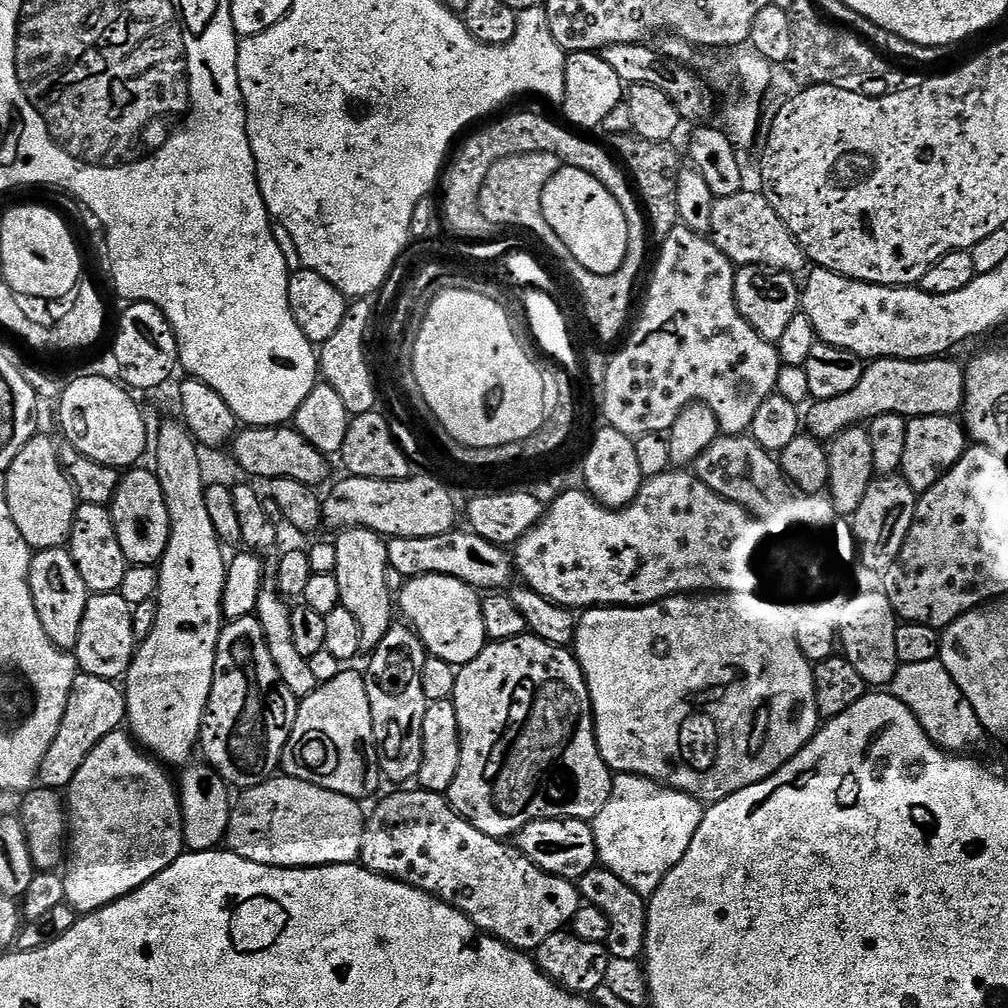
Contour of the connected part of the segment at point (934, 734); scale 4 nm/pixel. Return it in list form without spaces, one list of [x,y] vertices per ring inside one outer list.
[[[939,660],[899,665],[890,685],[892,696],[898,698],[918,718],[932,743],[945,751],[962,752],[985,737],[981,720],[970,702],[958,690],[943,663]]]

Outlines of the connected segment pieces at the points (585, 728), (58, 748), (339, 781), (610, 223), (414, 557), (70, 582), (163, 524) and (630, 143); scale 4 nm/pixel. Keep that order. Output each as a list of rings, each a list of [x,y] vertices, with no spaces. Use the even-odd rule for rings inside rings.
[[[525,634],[509,640],[498,640],[484,645],[484,649],[469,664],[463,665],[457,671],[456,685],[452,691],[452,705],[456,707],[458,714],[458,726],[460,727],[460,765],[454,782],[449,786],[446,799],[452,809],[466,822],[470,822],[482,834],[492,836],[496,840],[515,837],[527,824],[535,820],[586,820],[593,821],[596,815],[606,806],[612,789],[611,768],[606,766],[602,754],[598,750],[596,741],[596,722],[592,714],[592,699],[588,693],[588,684],[580,669],[580,663],[575,655],[567,647],[557,646],[540,640],[531,634]]]
[[[77,673],[58,736],[54,738],[54,742],[50,742],[50,750],[46,750],[46,758],[42,758],[39,783],[45,788],[53,788],[56,791],[67,789],[74,774],[78,772],[78,768],[82,766],[94,746],[106,734],[117,731],[126,717],[127,708],[123,689],[115,681]]]
[[[342,670],[338,678],[319,685],[314,694],[303,697],[299,701],[300,709],[284,748],[284,756],[280,759],[283,775],[293,776],[302,782],[310,782],[314,786],[322,786],[326,790],[334,790],[334,794],[346,794],[351,800],[363,801],[364,796],[372,796],[376,787],[382,784],[382,773],[376,763],[376,743],[374,742],[374,726],[370,718],[370,698],[366,694],[366,682],[358,671]]]
[[[561,166],[546,182],[540,199],[542,214],[562,238],[562,246],[570,250],[570,254],[584,267],[599,276],[609,276],[624,264],[628,256],[628,227],[626,214],[622,214],[622,206],[586,170]]]
[[[453,530],[430,538],[389,539],[388,566],[400,578],[413,576],[449,576],[466,582],[477,590],[504,590],[509,587],[508,579],[514,576],[514,564],[503,547],[486,542],[470,530]],[[488,588],[488,589],[484,589]]]
[[[67,547],[39,549],[32,557],[28,585],[34,598],[34,610],[38,610],[38,622],[42,622],[42,630],[46,630],[46,638],[59,648],[75,649],[90,593]]]
[[[136,466],[125,471],[110,505],[114,530],[118,534],[118,546],[126,554],[129,565],[159,565],[170,538],[172,523],[164,495],[155,471],[151,467]]]
[[[627,132],[611,133],[610,148],[618,157],[619,163],[626,169],[634,191],[642,205],[642,211],[646,217],[647,227],[656,235],[663,238],[670,234],[670,230],[677,227],[680,219],[678,212],[677,195],[678,176],[682,169],[680,156],[671,147],[671,143],[662,140],[647,140],[635,134]]]

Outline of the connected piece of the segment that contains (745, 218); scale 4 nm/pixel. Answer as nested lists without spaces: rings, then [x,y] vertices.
[[[741,190],[729,196],[718,196],[712,201],[712,228],[710,238],[730,258],[733,264],[743,266],[745,264],[765,264],[767,268],[782,268],[785,272],[793,274],[799,273],[799,268],[806,264],[804,252],[800,249],[800,244],[792,237],[792,231],[778,218],[774,206],[759,191],[748,192]]]

